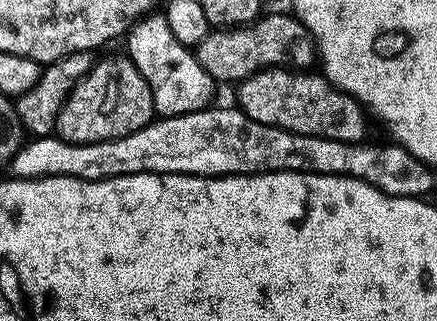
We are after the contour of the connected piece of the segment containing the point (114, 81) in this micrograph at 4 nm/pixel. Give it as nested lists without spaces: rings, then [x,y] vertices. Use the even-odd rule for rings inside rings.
[[[126,54],[111,55],[108,59],[100,58],[90,73],[81,82],[75,84],[67,100],[63,102],[61,113],[57,117],[54,134],[70,143],[96,143],[97,141],[113,141],[129,137],[129,133],[137,133],[137,129],[156,118],[153,105],[153,93],[149,93],[149,85],[141,73],[137,73],[137,65],[127,58]]]

